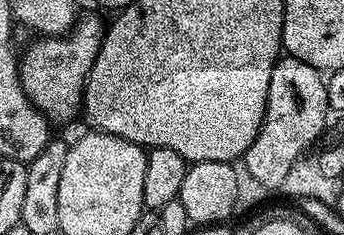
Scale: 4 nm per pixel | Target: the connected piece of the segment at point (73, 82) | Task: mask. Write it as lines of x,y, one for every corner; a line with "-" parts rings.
79,16
68,35
60,37
39,36
20,53
18,78
24,95
41,111
51,123
70,121
79,116
82,97
86,93
86,76
96,63
96,55
102,46
104,21
98,17

